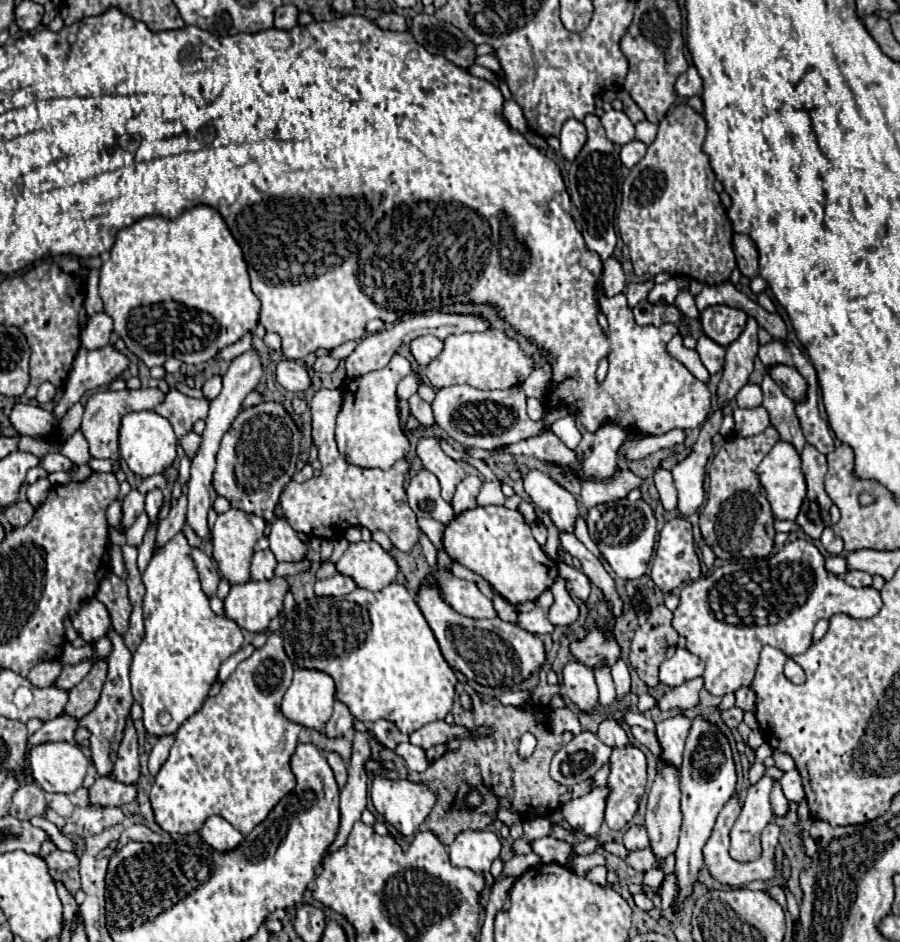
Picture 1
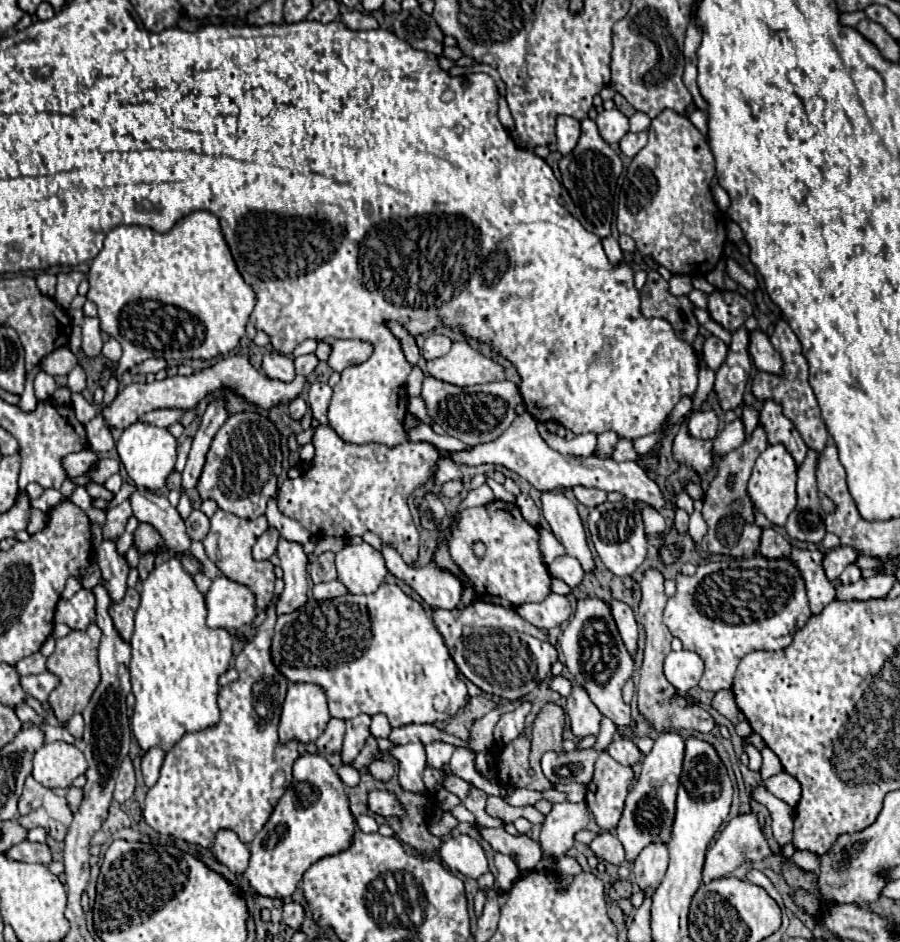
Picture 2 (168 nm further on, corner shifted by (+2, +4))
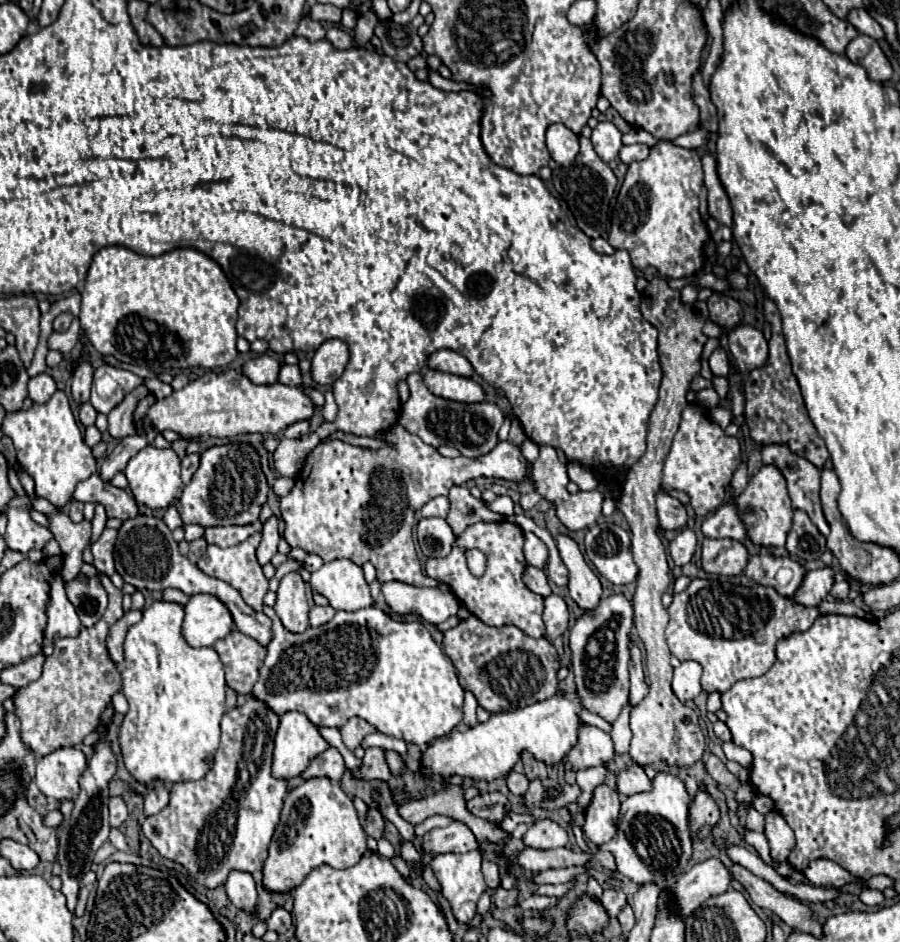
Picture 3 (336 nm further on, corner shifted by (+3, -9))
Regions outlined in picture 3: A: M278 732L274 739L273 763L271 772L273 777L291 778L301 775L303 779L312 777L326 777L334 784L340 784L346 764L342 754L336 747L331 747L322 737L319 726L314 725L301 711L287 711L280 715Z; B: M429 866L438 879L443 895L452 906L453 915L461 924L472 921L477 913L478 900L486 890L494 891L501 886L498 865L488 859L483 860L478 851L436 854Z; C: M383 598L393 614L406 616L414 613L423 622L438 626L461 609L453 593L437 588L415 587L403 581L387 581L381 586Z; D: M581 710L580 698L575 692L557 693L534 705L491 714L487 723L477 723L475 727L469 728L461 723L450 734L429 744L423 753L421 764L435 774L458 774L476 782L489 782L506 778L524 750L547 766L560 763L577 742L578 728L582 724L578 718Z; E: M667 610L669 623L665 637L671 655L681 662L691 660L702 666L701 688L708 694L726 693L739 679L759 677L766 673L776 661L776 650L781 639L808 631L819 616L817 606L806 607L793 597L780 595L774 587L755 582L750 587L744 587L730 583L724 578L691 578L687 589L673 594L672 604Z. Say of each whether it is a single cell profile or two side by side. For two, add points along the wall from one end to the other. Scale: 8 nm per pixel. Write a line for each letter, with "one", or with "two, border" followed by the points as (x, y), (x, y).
A: two, border (329, 746), (320, 752), (301, 774)
B: two, border (483, 860), (480, 864), (480, 870), (484, 882), (489, 889)
C: one
D: one
E: one

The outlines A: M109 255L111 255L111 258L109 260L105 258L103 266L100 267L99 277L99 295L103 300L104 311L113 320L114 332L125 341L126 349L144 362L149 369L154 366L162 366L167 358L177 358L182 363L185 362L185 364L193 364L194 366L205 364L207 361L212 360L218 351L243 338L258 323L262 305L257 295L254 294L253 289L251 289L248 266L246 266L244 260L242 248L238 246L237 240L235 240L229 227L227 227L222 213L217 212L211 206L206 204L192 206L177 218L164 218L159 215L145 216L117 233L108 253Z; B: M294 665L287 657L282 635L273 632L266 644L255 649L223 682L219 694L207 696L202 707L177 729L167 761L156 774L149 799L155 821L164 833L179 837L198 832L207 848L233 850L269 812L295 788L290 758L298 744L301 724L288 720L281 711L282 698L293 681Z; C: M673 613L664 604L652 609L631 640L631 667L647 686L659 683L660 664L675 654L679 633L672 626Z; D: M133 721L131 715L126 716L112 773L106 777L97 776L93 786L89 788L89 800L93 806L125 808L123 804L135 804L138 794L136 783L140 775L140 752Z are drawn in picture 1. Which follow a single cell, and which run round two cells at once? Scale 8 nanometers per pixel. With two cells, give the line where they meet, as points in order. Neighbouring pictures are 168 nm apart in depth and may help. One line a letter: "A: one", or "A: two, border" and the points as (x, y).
A: one
B: two, border (198, 831), (200, 826), (211, 815), (216, 814), (224, 817), (243, 837)
C: one
D: two, border (112, 773), (118, 780), (130, 784), (135, 783)

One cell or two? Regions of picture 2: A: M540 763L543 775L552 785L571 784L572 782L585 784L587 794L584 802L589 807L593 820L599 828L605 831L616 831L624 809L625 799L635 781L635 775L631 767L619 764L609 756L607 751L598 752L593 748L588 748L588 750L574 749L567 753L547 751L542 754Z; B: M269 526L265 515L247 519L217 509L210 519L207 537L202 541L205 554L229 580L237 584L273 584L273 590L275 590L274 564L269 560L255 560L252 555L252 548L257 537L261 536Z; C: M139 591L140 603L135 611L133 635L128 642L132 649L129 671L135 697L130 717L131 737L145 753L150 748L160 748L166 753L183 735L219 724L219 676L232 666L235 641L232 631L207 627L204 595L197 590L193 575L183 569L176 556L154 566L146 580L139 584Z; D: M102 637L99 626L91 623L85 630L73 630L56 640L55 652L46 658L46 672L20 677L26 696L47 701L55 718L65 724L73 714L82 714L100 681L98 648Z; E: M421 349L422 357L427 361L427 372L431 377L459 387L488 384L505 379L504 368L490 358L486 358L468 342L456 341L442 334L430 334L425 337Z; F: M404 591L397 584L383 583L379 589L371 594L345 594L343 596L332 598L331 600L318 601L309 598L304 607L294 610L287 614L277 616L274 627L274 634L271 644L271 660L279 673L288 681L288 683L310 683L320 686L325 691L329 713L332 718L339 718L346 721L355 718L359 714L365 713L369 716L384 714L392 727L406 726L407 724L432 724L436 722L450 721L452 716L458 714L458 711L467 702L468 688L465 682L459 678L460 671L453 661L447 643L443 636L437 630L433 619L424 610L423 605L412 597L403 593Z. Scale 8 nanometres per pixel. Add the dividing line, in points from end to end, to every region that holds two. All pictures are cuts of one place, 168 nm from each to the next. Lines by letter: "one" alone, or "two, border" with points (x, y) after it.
A: two, border (600, 752), (594, 762), (593, 775), (585, 784)
B: one
C: one
D: two, border (46, 671), (50, 671), (58, 679), (58, 683), (48, 694), (46, 700)
E: two, border (453, 341), (446, 353), (427, 361)
F: one

